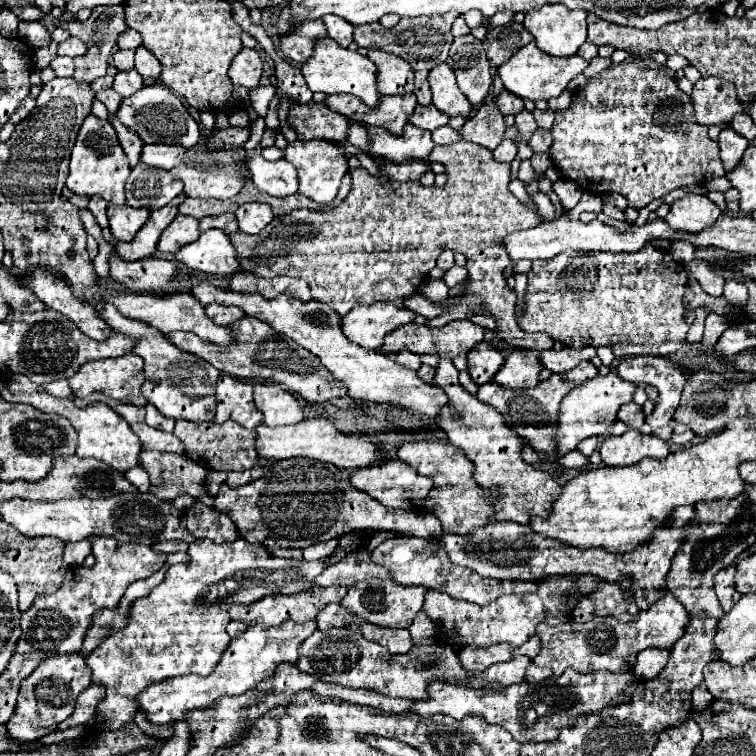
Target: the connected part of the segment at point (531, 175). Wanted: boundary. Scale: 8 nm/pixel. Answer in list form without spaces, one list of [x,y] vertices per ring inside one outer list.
[[[524,160],[524,162],[520,164],[518,178],[524,182],[524,186],[528,186],[532,180],[540,180],[540,176],[538,176],[538,174],[532,170],[532,166],[530,166],[530,162],[528,162],[528,160]]]

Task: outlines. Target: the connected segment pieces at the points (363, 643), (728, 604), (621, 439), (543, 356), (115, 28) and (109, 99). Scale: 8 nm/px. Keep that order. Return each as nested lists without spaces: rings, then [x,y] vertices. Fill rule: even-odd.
[[[346,628],[316,630],[300,648],[298,668],[310,676],[316,676],[322,682],[342,684],[348,688],[366,688],[392,698],[410,698],[410,700],[428,700],[428,684],[434,680],[446,684],[464,684],[470,688],[484,688],[490,684],[510,686],[526,682],[526,670],[530,666],[528,656],[516,656],[508,662],[492,664],[484,672],[466,670],[456,652],[446,646],[412,646],[406,654],[390,654],[384,646],[366,640],[358,632]]]
[[[730,564],[730,566],[722,568],[714,578],[714,590],[718,594],[718,600],[724,608],[724,612],[728,612],[732,608],[732,594],[736,592],[734,574],[736,574],[736,568],[734,568],[734,564]]]
[[[628,430],[620,436],[608,436],[600,446],[600,454],[606,466],[630,466],[644,458],[662,460],[670,454],[670,448],[658,436]]]
[[[550,348],[540,352],[540,364],[548,368],[550,372],[564,374],[572,368],[576,368],[582,360],[592,360],[596,356],[596,348],[586,348],[586,350],[576,350],[576,348],[566,348],[562,352]]]
[[[116,4],[116,6],[96,6],[92,10],[92,16],[86,22],[78,22],[78,20],[74,20],[74,22],[58,22],[56,26],[68,30],[72,36],[76,36],[76,38],[80,38],[80,40],[84,40],[88,44],[88,52],[84,56],[76,56],[74,58],[74,64],[76,64],[74,78],[80,80],[80,82],[92,82],[92,80],[96,80],[96,78],[106,74],[108,56],[110,56],[118,36],[128,28],[122,4]]]
[[[112,88],[96,92],[96,98],[98,98],[100,102],[104,102],[104,104],[106,104],[106,108],[108,108],[108,112],[110,112],[110,114],[114,114],[114,112],[116,112],[116,108],[120,106],[120,102],[122,102],[122,98],[120,98]]]

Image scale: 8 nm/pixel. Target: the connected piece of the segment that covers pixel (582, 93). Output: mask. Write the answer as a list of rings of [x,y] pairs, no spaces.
[[[618,64],[590,78],[588,86],[574,92],[572,106],[556,112],[550,130],[554,142],[548,156],[556,170],[574,180],[584,192],[604,194],[618,192],[628,200],[630,208],[644,208],[654,198],[664,198],[670,190],[690,184],[706,184],[716,176],[724,176],[718,142],[708,138],[708,128],[696,124],[692,102],[664,68],[640,68],[636,64]]]

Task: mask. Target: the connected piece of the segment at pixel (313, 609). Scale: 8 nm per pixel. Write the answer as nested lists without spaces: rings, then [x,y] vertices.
[[[314,586],[314,594],[312,592],[298,592],[298,594],[270,594],[254,604],[248,604],[248,606],[242,606],[242,604],[236,604],[230,608],[230,616],[234,620],[240,620],[240,622],[246,622],[248,626],[252,624],[266,624],[266,626],[278,626],[282,624],[284,620],[294,620],[294,622],[304,622],[304,620],[314,620],[316,614],[328,604],[328,602],[340,602],[346,594],[346,588],[344,586],[328,586],[328,588],[318,588]]]

